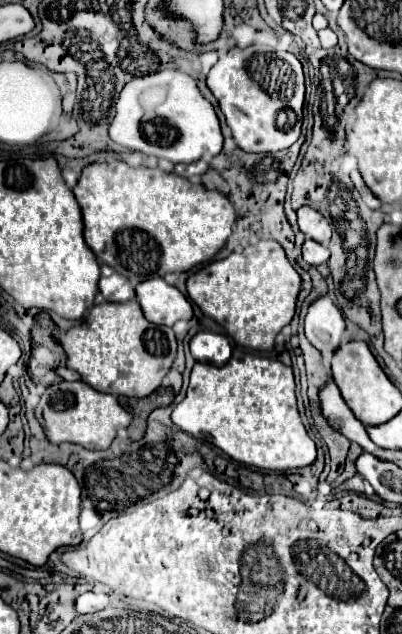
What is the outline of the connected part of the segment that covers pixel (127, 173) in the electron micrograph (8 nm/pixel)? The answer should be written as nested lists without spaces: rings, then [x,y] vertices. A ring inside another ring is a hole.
[[[123,161],[87,165],[73,187],[73,193],[83,211],[83,235],[87,245],[99,261],[127,277],[131,285],[139,285],[145,279],[163,277],[173,271],[191,271],[209,263],[229,239],[235,223],[233,205],[223,193],[205,189],[203,185],[191,183],[175,173],[149,167],[131,167]]]

